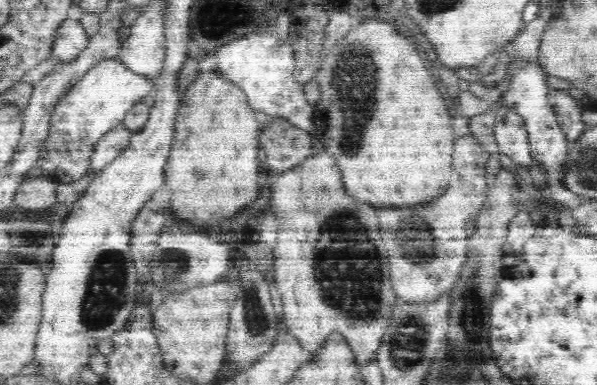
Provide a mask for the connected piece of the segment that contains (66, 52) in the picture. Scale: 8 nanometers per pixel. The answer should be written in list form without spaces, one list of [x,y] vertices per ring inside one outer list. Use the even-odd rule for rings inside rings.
[[[67,18],[56,32],[53,54],[60,62],[71,61],[88,46],[90,39],[82,21]]]

